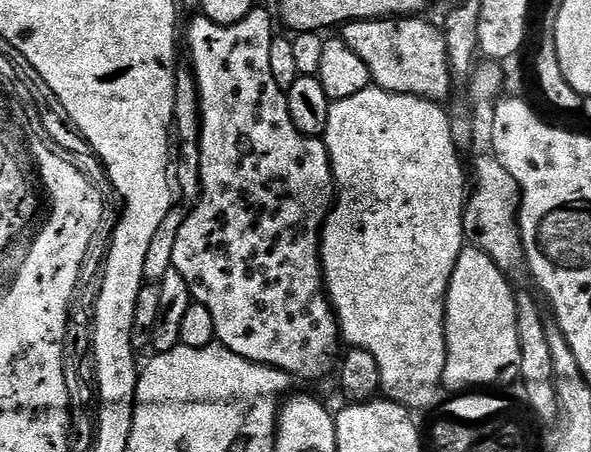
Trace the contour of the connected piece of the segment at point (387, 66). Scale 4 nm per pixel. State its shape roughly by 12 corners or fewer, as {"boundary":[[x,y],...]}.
{"boundary":[[422,18],[351,20],[340,38],[385,92],[442,102],[448,46]]}

